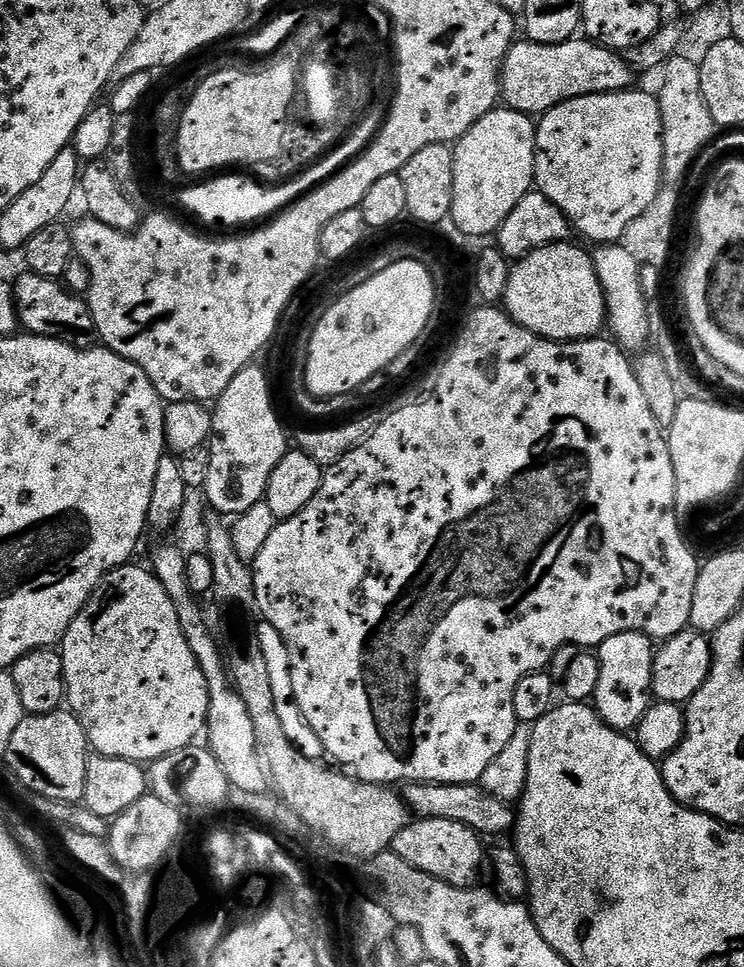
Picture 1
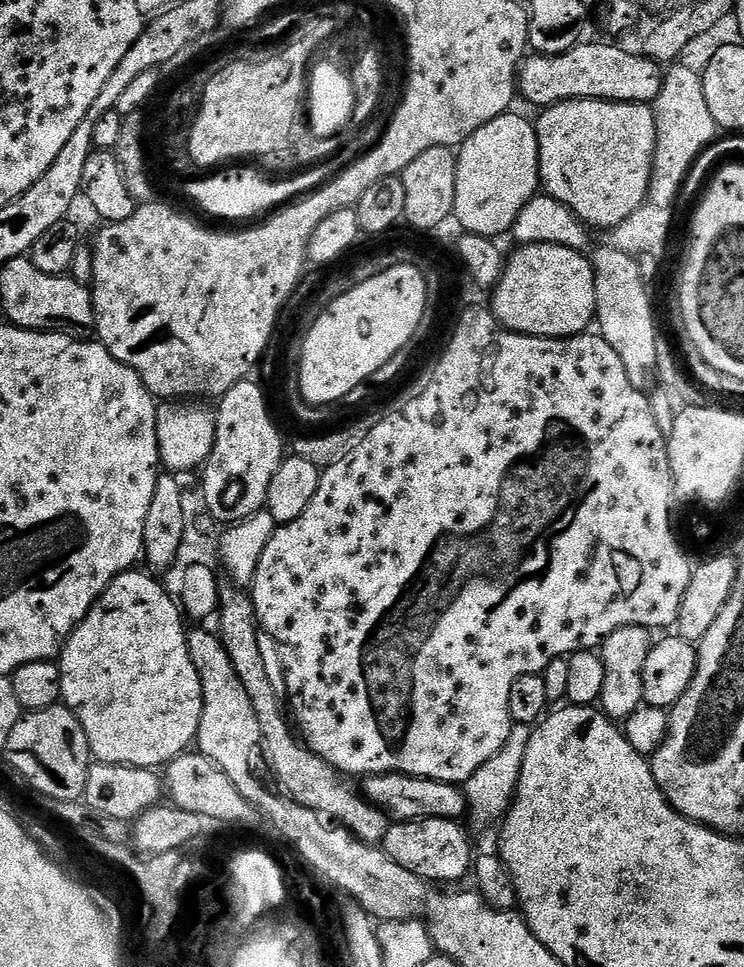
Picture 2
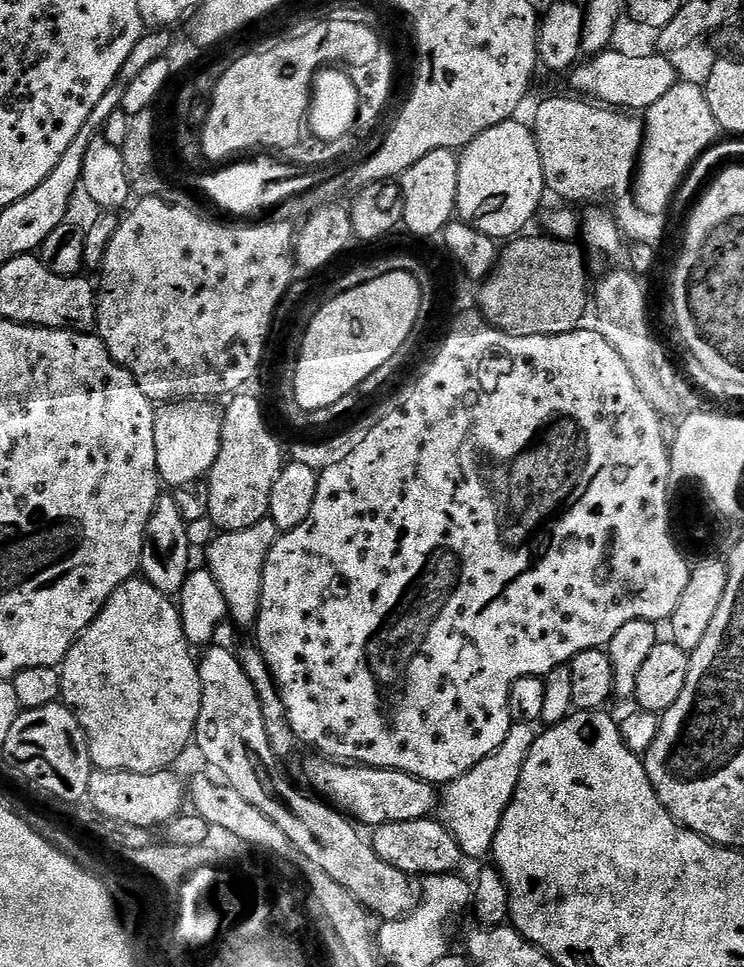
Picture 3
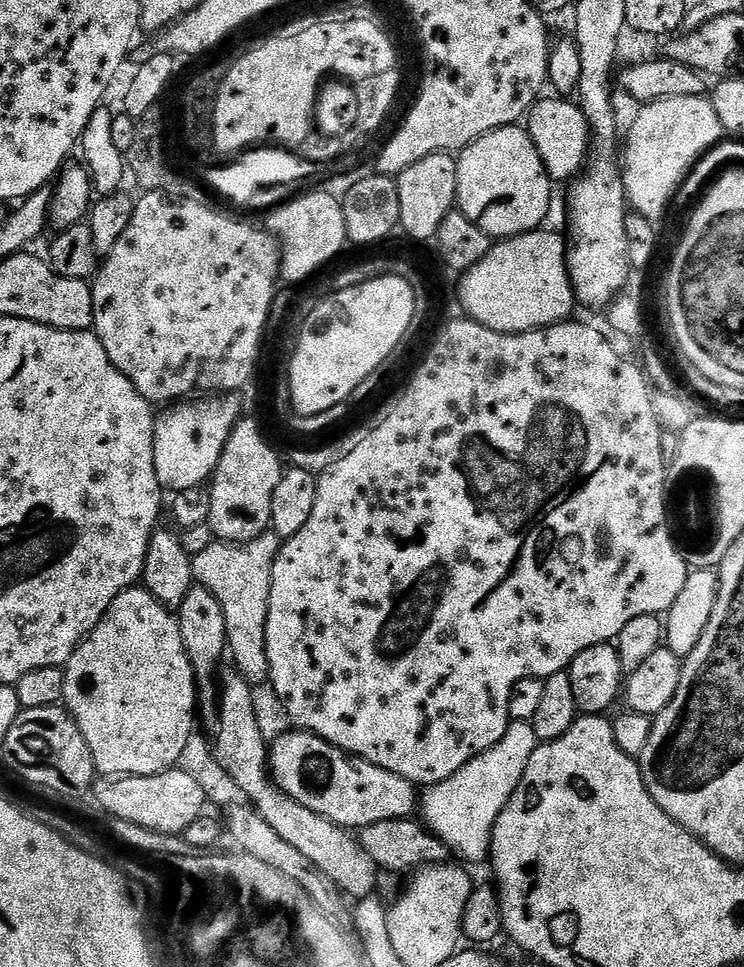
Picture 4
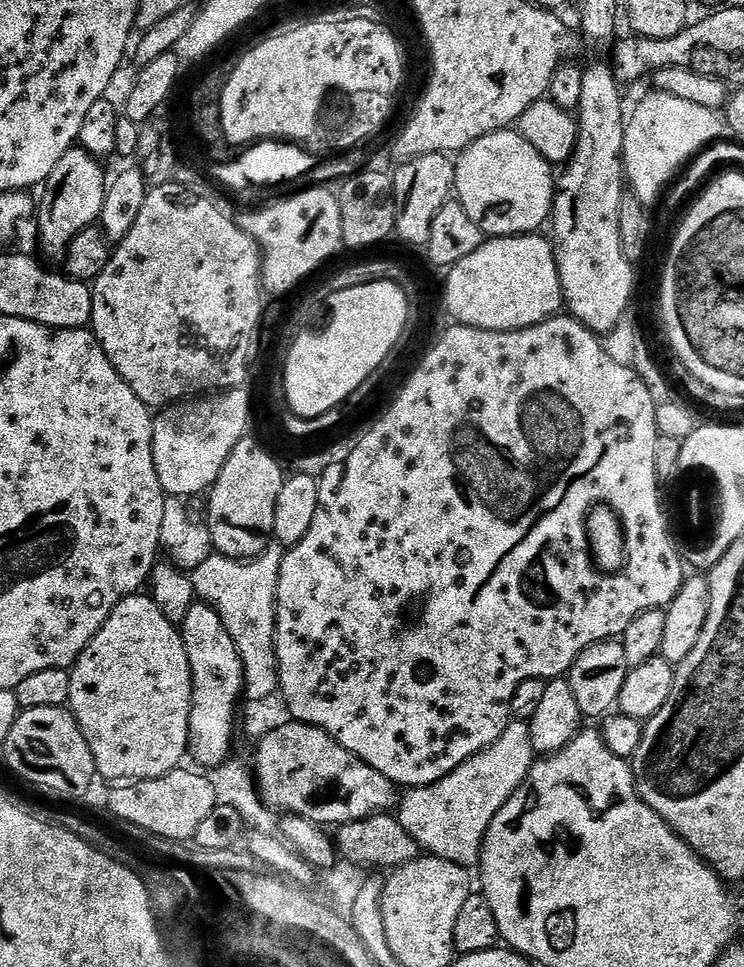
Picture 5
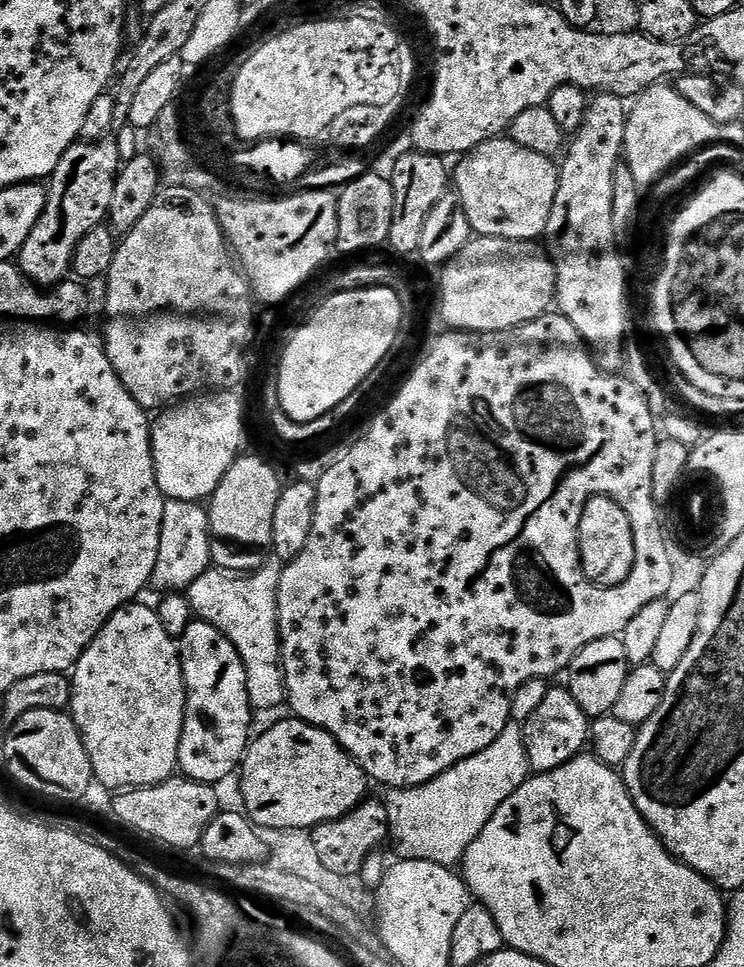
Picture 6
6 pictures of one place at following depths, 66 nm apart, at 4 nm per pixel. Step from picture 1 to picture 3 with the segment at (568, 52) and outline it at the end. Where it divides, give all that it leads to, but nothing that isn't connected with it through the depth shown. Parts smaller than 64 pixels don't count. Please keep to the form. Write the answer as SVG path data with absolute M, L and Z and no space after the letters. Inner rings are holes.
M611 50L599 52L598 55L577 63L572 68L570 77L581 97L591 98L613 110L627 110L632 114L643 113L654 106L654 102L658 102L658 98L663 98L665 94L670 94L670 90L674 90L678 82L674 66L667 55L655 54L648 58L633 59Z

